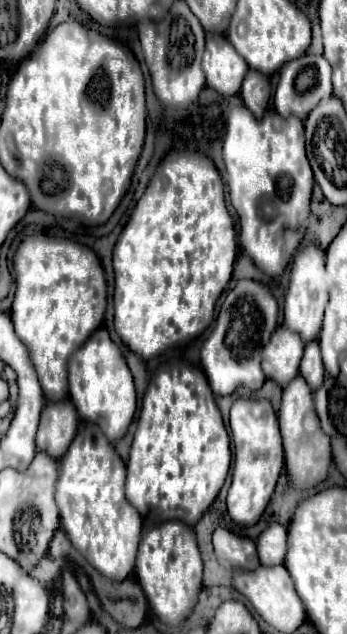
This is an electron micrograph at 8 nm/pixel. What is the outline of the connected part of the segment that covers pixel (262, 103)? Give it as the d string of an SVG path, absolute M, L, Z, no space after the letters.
M250 69L246 73L246 79L242 81L242 91L240 91L244 105L254 113L256 119L260 119L268 107L268 99L270 99L270 81L266 75L262 75L260 71Z

